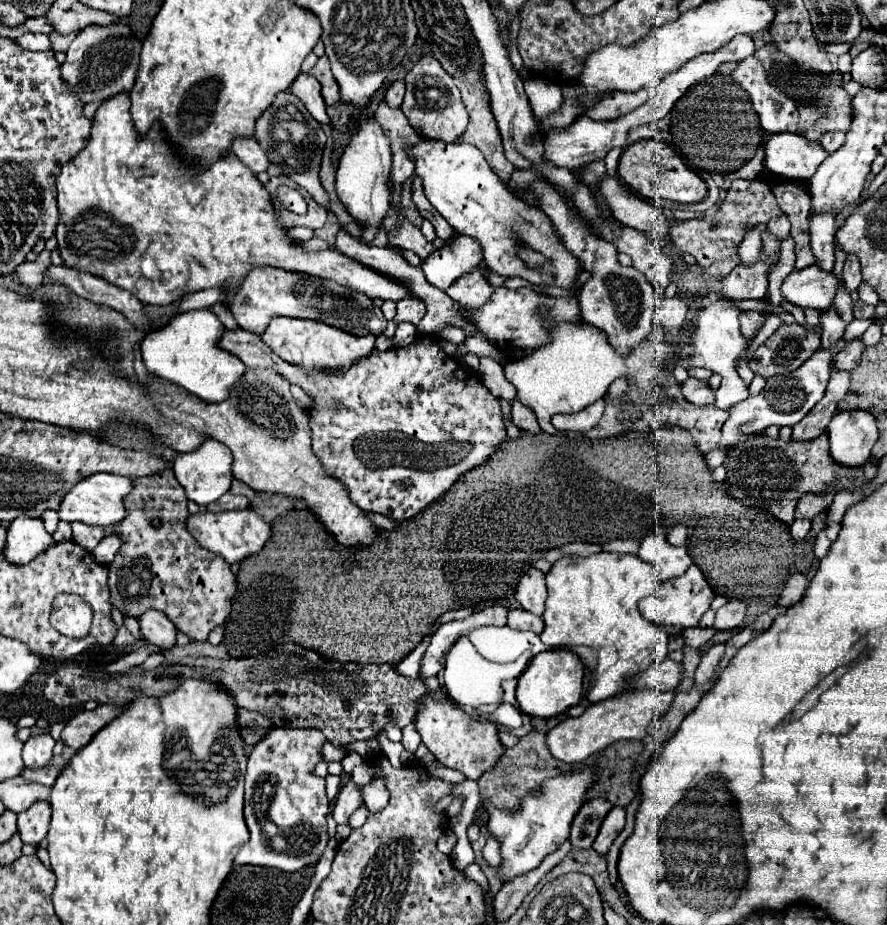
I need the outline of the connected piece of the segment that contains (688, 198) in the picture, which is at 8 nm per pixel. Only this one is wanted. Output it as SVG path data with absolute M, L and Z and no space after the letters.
M637 141L621 155L621 179L643 197L669 199L675 203L699 203L707 195L707 183L691 171L685 161L661 141Z

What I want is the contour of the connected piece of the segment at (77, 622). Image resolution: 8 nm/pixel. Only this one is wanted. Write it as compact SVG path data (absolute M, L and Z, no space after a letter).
M65 593L55 597L53 609L49 615L53 629L75 639L83 639L83 635L89 635L92 619L93 610L84 599Z

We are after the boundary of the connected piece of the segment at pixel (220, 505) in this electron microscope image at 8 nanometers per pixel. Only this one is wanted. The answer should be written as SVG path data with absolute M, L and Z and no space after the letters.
M225 493L221 499L217 499L215 503L207 505L209 511L217 513L217 511L231 511L231 509L241 509L241 499L231 495L231 493Z

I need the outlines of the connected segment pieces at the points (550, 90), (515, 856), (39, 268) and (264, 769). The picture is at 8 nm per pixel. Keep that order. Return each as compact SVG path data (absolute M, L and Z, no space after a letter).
M531 77L525 79L525 93L529 97L531 109L537 119L545 119L547 115L551 115L561 107L563 97L561 97L561 87L557 83Z
M585 767L585 771L569 771L545 779L537 791L525 795L517 809L499 811L495 807L489 809L487 831L489 837L497 839L501 845L501 863L499 863L499 879L503 883L513 881L513 877L525 875L541 865L541 861L557 851L561 843L569 839L569 827L585 803L585 791L593 785L593 767Z
M43 250L43 253L35 259L35 261L25 261L21 267L17 267L17 275L19 279L29 285L31 289L37 289L43 281L43 271L51 265L50 252Z
M271 729L269 735L257 743L247 761L245 773L245 821L251 839L239 849L235 865L263 865L277 867L281 871L297 871L313 865L321 859L329 835L327 815L329 803L325 797L325 779L315 777L311 771L321 761L319 749L325 743L325 735L319 729Z

